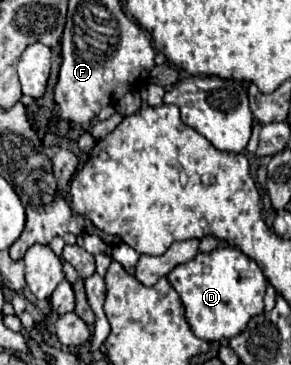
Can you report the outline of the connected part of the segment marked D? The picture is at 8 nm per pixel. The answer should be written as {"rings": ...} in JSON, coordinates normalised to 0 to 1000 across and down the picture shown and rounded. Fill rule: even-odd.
{"rings":[[[742,679],[722,696],[680,696],[667,712],[605,729],[577,751],[584,778],[625,816],[639,871],[667,915],[694,932],[790,932],[825,915],[852,877],[907,855],[907,795],[914,762],[893,729],[818,679]]]}

